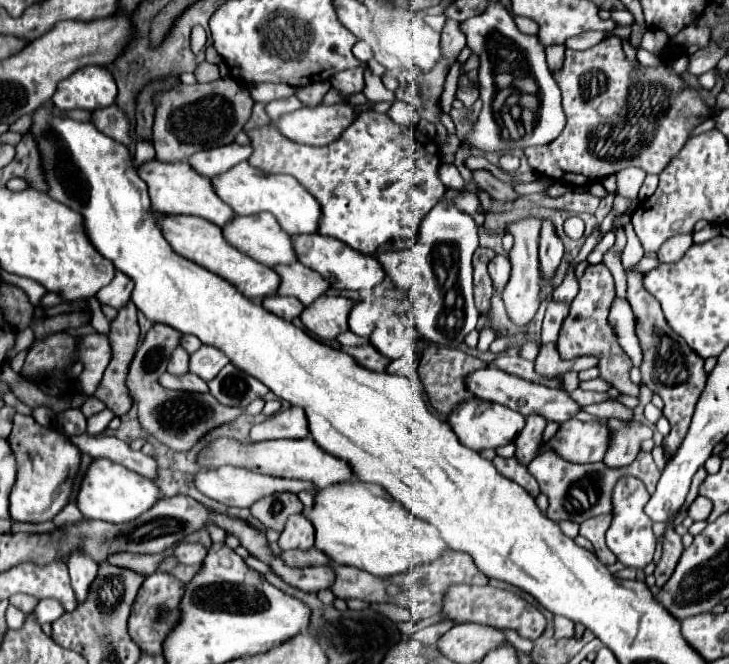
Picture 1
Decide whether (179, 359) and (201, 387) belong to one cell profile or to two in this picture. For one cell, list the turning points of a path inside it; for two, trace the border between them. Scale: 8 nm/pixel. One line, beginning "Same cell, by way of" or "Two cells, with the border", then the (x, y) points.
Two cells, with the border (167, 372), (173, 373), (175, 376), (182, 376), (184, 373), (189, 372)

